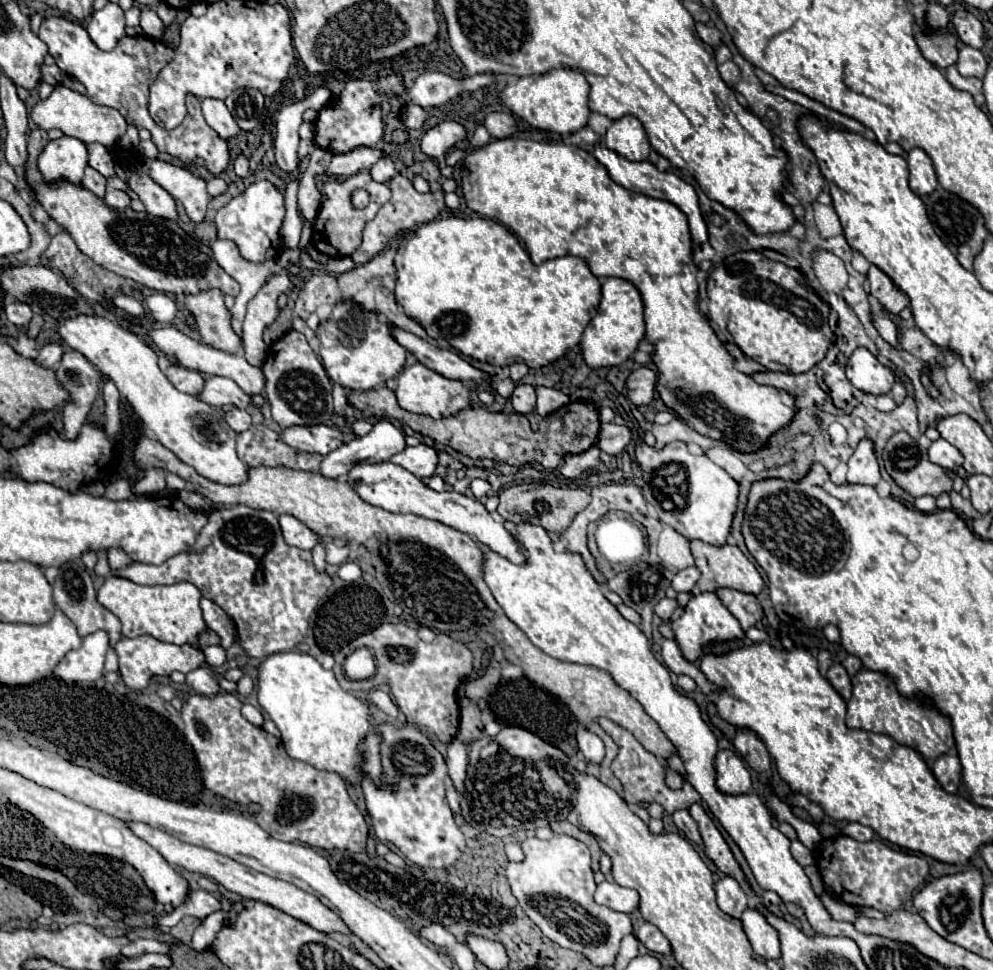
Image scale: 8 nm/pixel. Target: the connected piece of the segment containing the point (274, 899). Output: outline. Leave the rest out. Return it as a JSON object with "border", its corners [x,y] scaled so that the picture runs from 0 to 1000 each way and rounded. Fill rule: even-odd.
{"border":[[[128,847],[128,852],[140,862],[144,864],[150,872],[154,872],[172,893],[180,893],[180,895],[186,895],[190,899],[198,899],[198,901],[204,901],[204,903],[210,903],[215,907],[219,907],[223,913],[227,913],[231,920],[237,920],[245,926],[255,926],[255,928],[263,928],[271,934],[277,934],[281,938],[285,938],[287,942],[315,955],[317,959],[325,961],[325,963],[333,963],[333,961],[341,961],[341,963],[347,963],[347,965],[353,965],[355,961],[351,959],[351,955],[343,948],[343,944],[339,940],[335,940],[333,936],[329,936],[319,924],[299,915],[297,911],[293,909],[287,909],[287,907],[281,907],[281,905],[271,905],[267,901],[261,901],[257,897],[251,897],[249,893],[243,893],[241,889],[233,887],[233,885],[227,885],[215,876],[208,876],[204,872],[196,872],[196,870],[188,870],[188,868],[182,868],[170,860],[166,860],[164,856],[158,856],[158,854],[152,854],[152,852],[146,852],[146,849],[140,849],[140,847]]]}

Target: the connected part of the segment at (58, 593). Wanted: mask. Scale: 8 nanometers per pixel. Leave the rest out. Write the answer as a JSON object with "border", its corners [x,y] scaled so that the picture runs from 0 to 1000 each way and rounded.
{"border":[[[67,579],[59,586],[59,594],[53,602],[53,619],[59,625],[59,629],[76,643],[80,656],[90,656],[98,649],[104,649],[110,654],[110,664],[116,666],[124,656],[122,656],[122,641],[120,637],[110,631],[106,625],[102,625],[96,616],[96,606],[94,606],[94,598],[90,594],[90,590],[86,588],[86,584],[76,581],[76,579]]]}

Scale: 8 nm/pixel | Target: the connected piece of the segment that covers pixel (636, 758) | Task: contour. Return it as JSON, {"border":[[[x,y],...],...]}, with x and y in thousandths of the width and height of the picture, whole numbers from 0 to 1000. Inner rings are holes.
{"border":[[[603,740],[603,748],[619,763],[619,767],[623,769],[623,777],[621,781],[617,784],[615,788],[615,794],[617,798],[625,804],[627,808],[627,823],[631,829],[646,829],[646,827],[662,827],[666,829],[674,839],[678,835],[684,835],[684,833],[694,833],[694,827],[706,827],[706,821],[698,814],[698,810],[694,810],[690,806],[690,810],[686,814],[674,814],[670,810],[670,804],[668,804],[668,796],[670,796],[670,786],[668,784],[662,784],[656,775],[652,775],[641,763],[639,759],[629,753],[627,748],[619,746],[617,742],[613,740]]]}

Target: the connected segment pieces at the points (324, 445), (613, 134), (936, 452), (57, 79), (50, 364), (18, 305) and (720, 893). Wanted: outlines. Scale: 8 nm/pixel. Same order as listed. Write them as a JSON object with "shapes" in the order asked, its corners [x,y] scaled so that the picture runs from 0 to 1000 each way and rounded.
{"shapes":[[[[319,437],[319,439],[291,439],[281,443],[287,458],[305,464],[305,466],[319,466],[331,468],[339,460],[345,458],[345,449],[339,441]]],[[[627,120],[617,124],[609,138],[609,151],[631,165],[652,165],[656,148],[652,144],[648,128],[639,120]]],[[[946,452],[944,456],[938,458],[938,462],[936,462],[936,474],[940,478],[952,482],[952,485],[958,485],[958,487],[964,487],[970,480],[968,466],[960,458],[950,454],[950,452]]],[[[55,66],[53,68],[43,68],[43,85],[51,87],[51,89],[57,89],[57,87],[61,87],[63,78],[65,78],[65,74],[59,68],[55,68]]],[[[47,355],[41,359],[37,373],[45,379],[55,379],[63,369],[63,357],[61,355]]],[[[11,311],[11,313],[7,313],[5,322],[7,322],[7,330],[17,336],[27,336],[33,326],[31,315],[25,311]]],[[[728,903],[720,911],[720,918],[722,918],[722,932],[724,932],[724,936],[730,942],[734,942],[736,946],[746,946],[746,942],[754,934],[752,922],[746,918],[746,913],[738,905]]]]}

